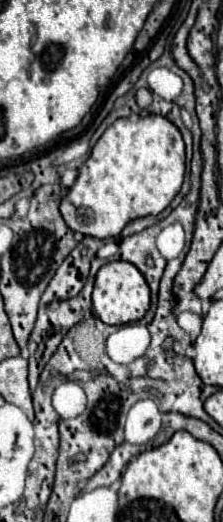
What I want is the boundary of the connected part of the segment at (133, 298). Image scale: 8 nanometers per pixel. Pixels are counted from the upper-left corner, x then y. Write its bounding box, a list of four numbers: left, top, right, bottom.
[93,261,151,325]

